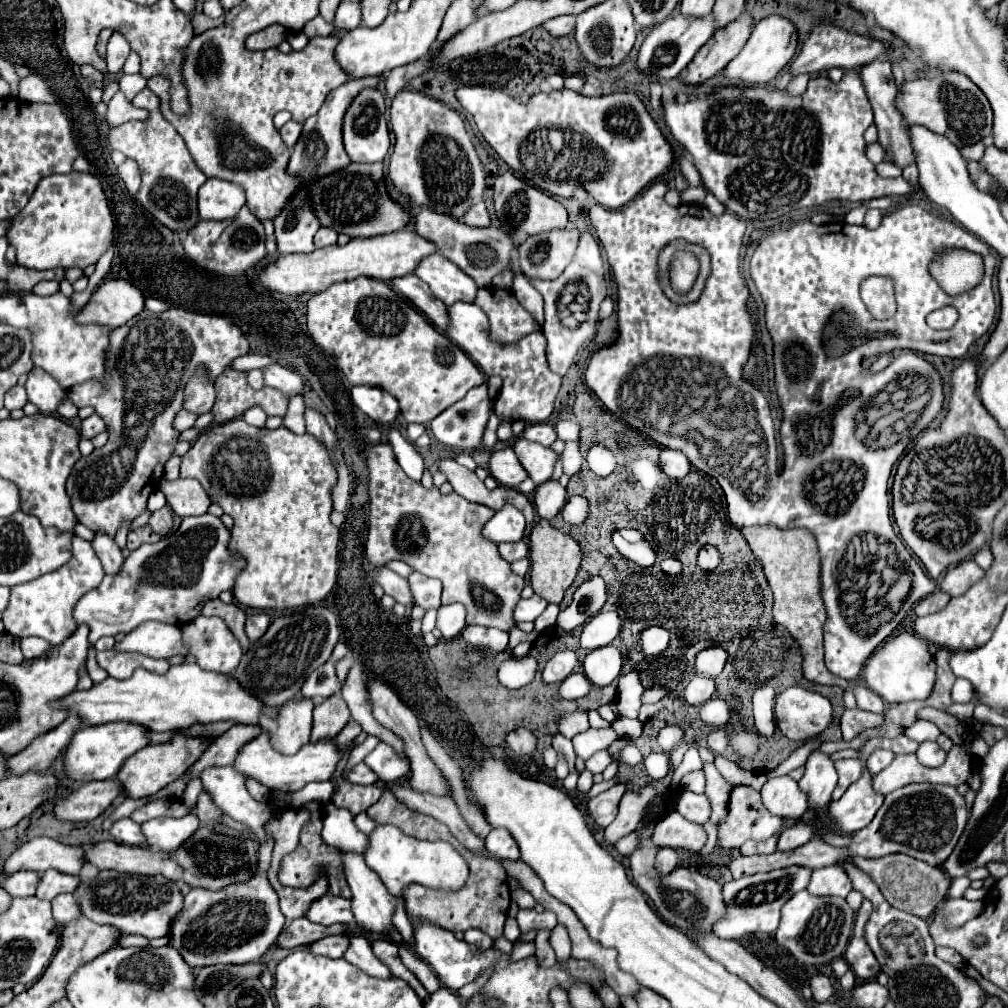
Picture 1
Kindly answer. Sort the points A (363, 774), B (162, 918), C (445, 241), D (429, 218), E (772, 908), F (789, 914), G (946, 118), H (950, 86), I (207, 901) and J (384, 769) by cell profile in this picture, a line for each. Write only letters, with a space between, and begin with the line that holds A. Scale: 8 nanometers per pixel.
A
B
C D
E
F
G H
I
J

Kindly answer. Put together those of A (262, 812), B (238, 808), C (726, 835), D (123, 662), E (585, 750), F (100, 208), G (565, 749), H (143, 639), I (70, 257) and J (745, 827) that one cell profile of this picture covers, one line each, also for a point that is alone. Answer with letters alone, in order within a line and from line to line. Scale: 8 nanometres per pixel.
A B
C J
D
E
F I
G
H

